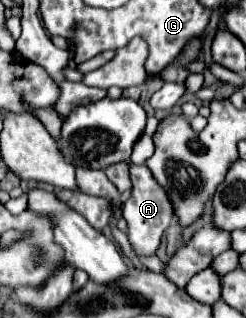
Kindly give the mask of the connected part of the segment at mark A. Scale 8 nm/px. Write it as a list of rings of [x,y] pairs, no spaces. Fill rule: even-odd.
[[[131,165],[131,181],[133,181],[133,191],[123,207],[123,217],[129,225],[129,241],[139,257],[155,255],[161,235],[169,227],[175,211],[173,211],[167,191],[155,181],[155,177],[147,165]]]

